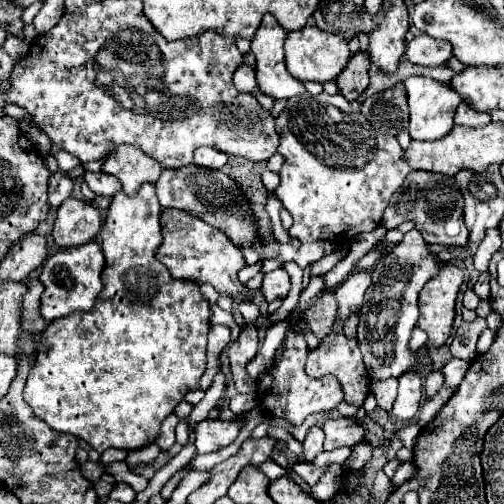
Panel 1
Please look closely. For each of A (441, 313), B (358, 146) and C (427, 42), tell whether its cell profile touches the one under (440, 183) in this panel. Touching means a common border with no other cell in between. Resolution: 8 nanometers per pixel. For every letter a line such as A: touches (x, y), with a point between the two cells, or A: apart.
A: apart
B: touches (391, 198)
C: apart

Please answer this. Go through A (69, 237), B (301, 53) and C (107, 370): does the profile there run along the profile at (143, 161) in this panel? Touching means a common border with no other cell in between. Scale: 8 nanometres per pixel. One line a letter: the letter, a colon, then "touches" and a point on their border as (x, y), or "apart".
A: apart
B: apart
C: touches (138, 190)

